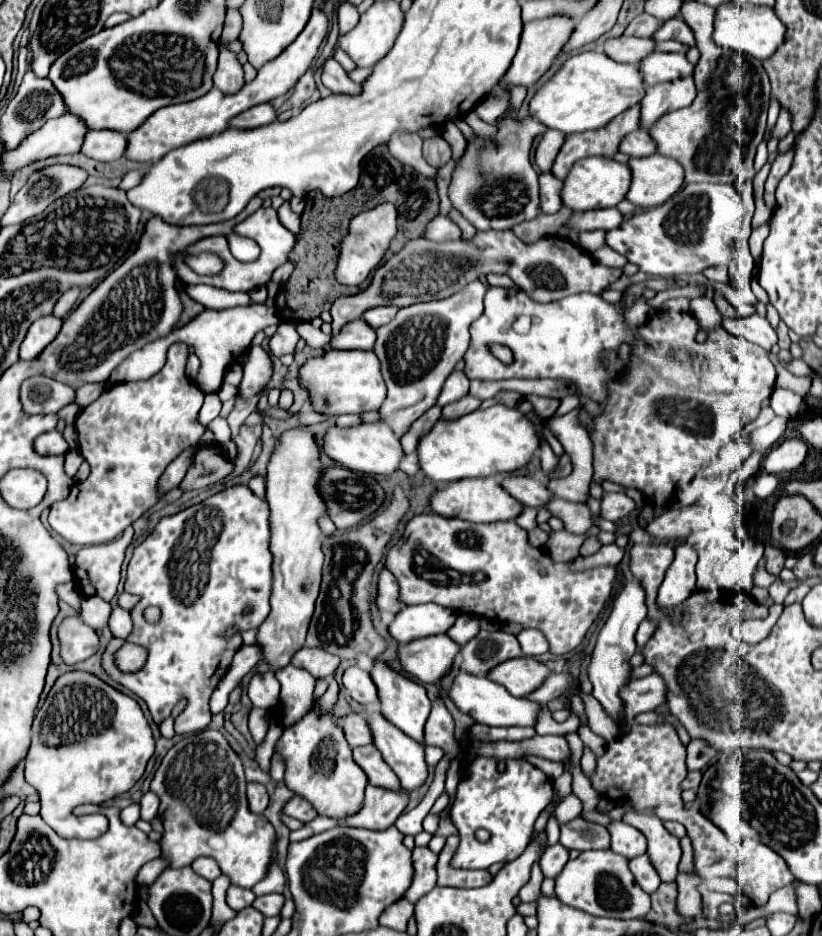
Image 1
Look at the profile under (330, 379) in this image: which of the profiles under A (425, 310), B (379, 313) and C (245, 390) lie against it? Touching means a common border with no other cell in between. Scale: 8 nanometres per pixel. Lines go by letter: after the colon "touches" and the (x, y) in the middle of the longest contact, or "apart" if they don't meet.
A: touches (382, 377)
B: apart
C: apart

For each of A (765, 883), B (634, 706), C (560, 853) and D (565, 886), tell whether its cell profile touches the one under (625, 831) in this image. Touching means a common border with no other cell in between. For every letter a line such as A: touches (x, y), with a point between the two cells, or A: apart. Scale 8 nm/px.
A: apart
B: apart
C: apart
D: touches (618, 853)

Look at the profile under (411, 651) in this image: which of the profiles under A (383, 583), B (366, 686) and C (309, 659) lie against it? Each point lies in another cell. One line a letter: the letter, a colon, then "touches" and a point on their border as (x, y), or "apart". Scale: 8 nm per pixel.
A: apart
B: apart
C: apart

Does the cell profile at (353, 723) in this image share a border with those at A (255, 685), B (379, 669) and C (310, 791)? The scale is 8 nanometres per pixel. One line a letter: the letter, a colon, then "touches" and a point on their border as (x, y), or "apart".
A: apart
B: apart
C: touches (344, 735)

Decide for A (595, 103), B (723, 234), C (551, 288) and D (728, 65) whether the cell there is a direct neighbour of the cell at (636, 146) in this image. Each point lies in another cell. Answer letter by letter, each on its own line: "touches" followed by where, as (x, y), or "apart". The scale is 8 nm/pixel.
A: apart
B: apart
C: apart
D: touches (653, 140)

